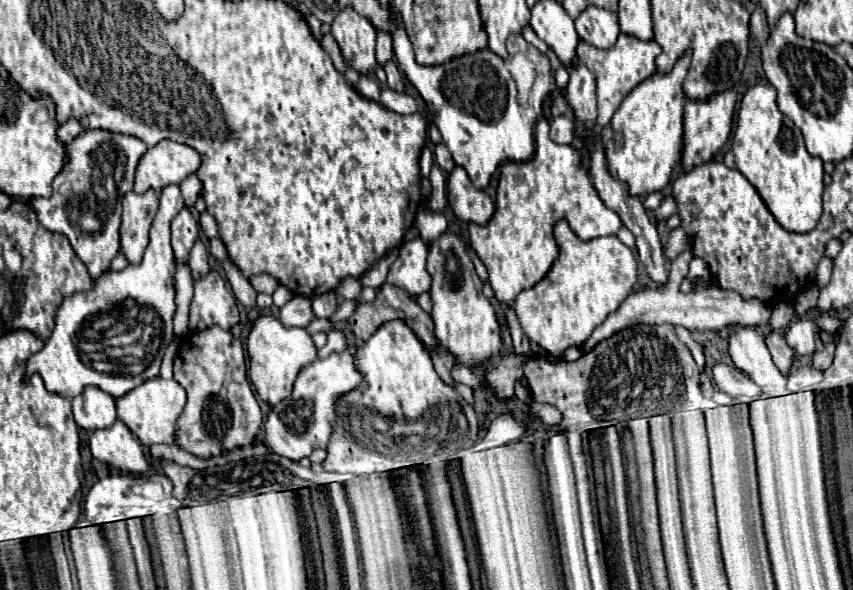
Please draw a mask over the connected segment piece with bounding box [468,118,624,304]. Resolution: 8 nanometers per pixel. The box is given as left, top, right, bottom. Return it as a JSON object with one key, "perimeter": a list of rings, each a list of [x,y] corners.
{"perimeter":[[[540,118],[536,124],[536,152],[530,160],[526,162],[506,162],[502,166],[498,183],[498,196],[496,196],[496,212],[492,220],[486,226],[470,224],[470,244],[474,246],[478,258],[484,262],[488,276],[490,276],[490,286],[494,290],[496,300],[512,304],[514,298],[522,292],[538,284],[546,274],[548,268],[554,264],[558,256],[558,244],[554,238],[554,224],[562,218],[566,218],[572,226],[572,230],[580,236],[580,240],[592,240],[598,236],[616,236],[620,228],[624,226],[620,216],[612,212],[598,196],[588,170],[582,166],[582,156],[580,152],[570,146],[570,144],[556,144],[548,136],[550,122],[546,118]]]}

